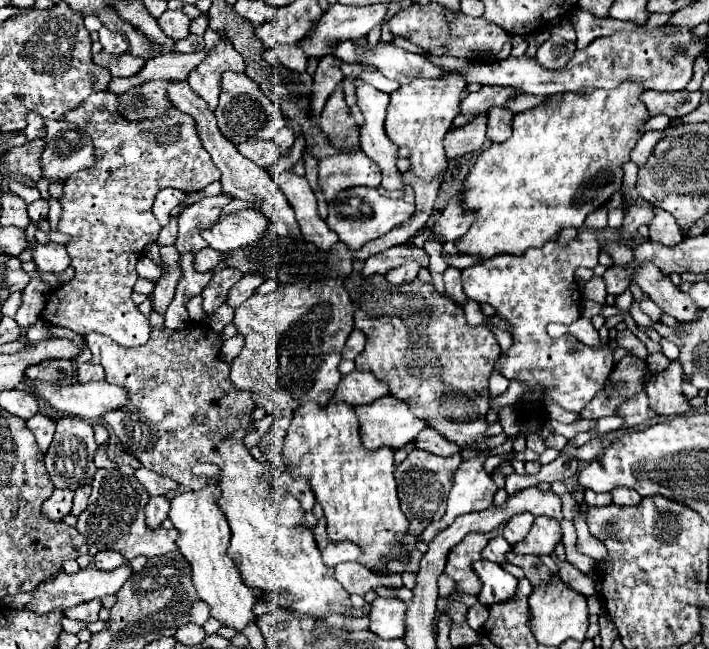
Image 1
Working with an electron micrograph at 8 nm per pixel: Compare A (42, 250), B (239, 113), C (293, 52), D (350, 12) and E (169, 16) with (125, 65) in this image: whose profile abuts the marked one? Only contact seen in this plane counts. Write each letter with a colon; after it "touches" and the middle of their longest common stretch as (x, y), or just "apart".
A: apart
B: apart
C: apart
D: apart
E: apart

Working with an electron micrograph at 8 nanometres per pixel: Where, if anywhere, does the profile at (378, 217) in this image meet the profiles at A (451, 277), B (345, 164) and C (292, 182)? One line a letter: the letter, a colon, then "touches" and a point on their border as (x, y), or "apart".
A: apart
B: touches (351, 187)
C: touches (332, 229)

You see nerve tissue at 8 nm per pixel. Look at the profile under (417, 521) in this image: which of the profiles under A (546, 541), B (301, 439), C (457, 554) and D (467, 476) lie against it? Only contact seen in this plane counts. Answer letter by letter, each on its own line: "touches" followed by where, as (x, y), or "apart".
A: apart
B: touches (398, 499)
C: apart
D: touches (445, 503)

